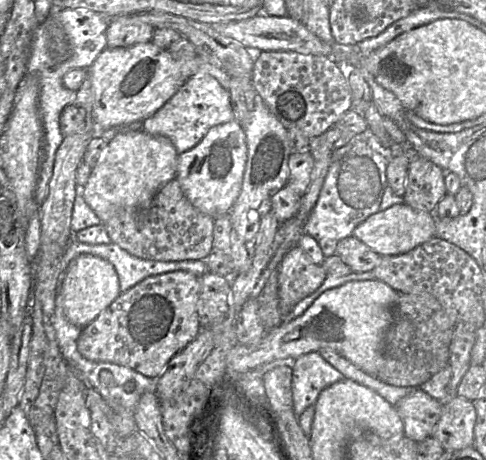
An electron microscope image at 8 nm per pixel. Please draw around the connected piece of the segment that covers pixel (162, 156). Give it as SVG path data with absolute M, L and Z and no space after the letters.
M122 128L101 153L80 193L102 224L122 209L146 209L158 191L176 178L178 156L167 137Z

